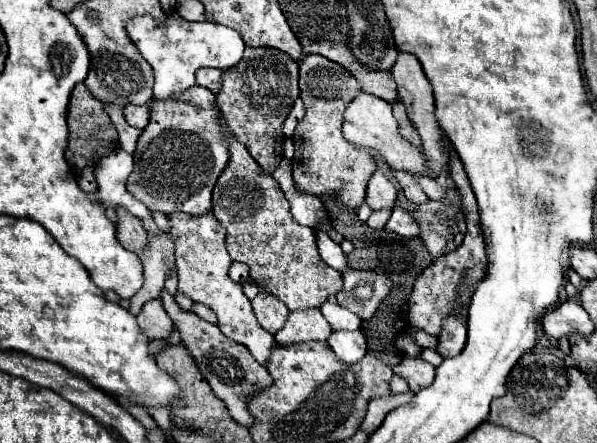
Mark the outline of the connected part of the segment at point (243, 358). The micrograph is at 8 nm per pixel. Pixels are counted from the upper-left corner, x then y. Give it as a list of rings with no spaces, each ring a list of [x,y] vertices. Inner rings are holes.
[[[167,289],[161,291],[161,297],[159,297],[159,299],[163,301],[163,307],[165,307],[167,315],[173,319],[175,327],[179,329],[181,343],[187,347],[189,355],[195,359],[195,363],[197,363],[201,375],[203,375],[203,377],[207,379],[207,383],[211,385],[213,393],[215,393],[221,401],[225,401],[225,405],[227,405],[227,409],[229,409],[229,413],[231,413],[231,417],[233,417],[239,425],[251,427],[251,413],[247,411],[247,401],[249,401],[249,397],[251,397],[253,393],[263,391],[263,387],[269,387],[269,385],[273,383],[273,379],[271,379],[271,375],[267,373],[267,369],[251,357],[251,353],[249,353],[249,349],[247,349],[245,345],[227,339],[227,337],[221,333],[221,329],[219,329],[217,325],[211,325],[211,323],[203,321],[201,317],[197,317],[197,315],[191,313],[191,311],[183,311],[183,309],[177,305],[175,297],[173,297]]]

